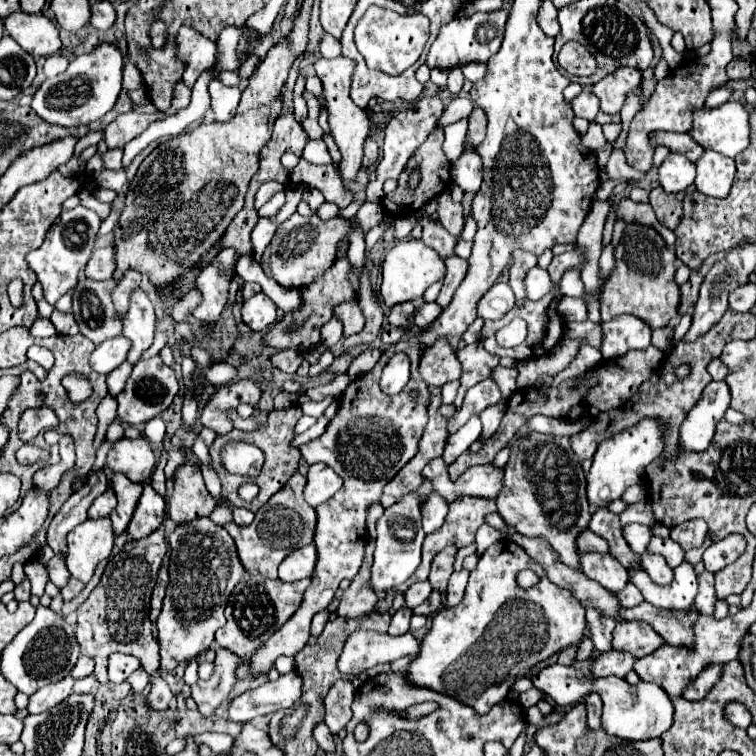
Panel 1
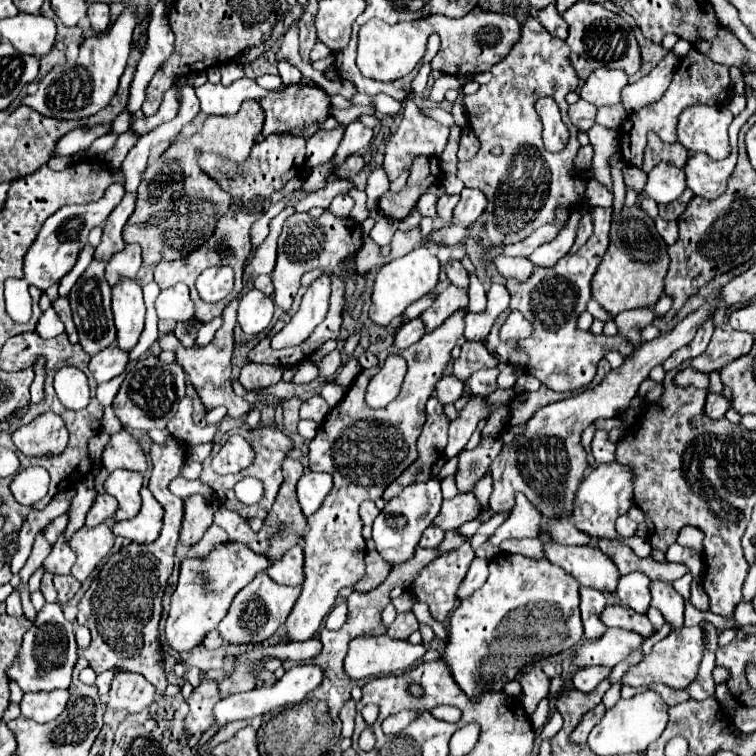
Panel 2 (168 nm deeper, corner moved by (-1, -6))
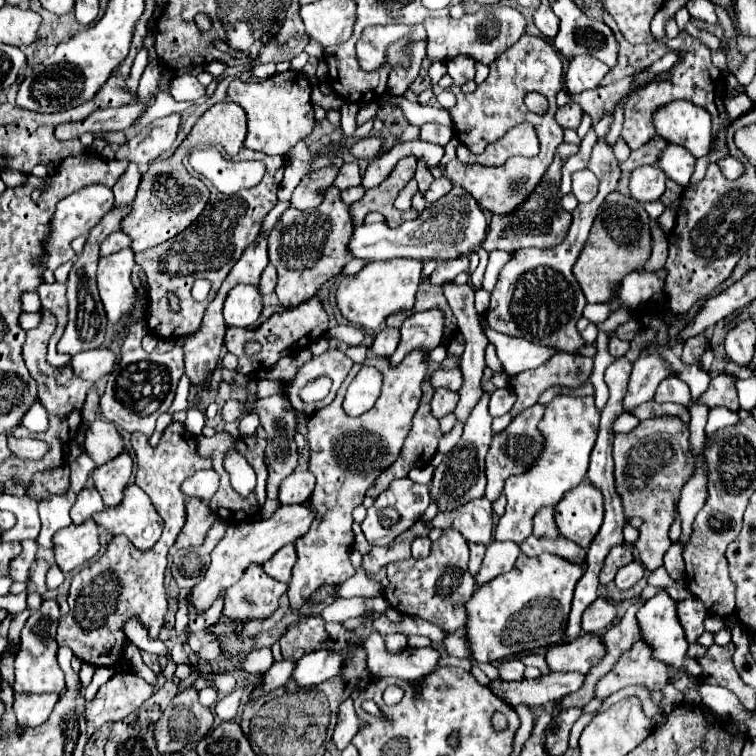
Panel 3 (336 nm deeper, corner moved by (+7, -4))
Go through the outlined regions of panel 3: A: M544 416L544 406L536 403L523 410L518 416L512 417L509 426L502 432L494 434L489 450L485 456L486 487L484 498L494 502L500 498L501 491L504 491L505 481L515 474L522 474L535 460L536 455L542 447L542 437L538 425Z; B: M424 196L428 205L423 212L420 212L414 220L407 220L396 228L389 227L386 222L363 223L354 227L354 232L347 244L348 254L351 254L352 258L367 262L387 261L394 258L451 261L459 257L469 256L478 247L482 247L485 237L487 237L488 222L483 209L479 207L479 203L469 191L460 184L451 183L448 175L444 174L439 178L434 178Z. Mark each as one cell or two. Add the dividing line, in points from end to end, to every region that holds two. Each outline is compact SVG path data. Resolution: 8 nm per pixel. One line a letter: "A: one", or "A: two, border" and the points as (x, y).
A: one
B: two, border (453, 184), (441, 197), (428, 203)

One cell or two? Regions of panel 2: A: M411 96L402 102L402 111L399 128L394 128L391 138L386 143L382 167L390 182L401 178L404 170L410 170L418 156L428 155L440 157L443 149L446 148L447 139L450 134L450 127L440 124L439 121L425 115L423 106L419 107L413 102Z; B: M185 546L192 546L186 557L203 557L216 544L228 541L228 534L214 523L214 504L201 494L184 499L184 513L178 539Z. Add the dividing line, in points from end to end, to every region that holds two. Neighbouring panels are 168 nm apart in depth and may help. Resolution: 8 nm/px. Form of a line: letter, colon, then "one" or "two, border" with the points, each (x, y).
A: one
B: two, border (214, 523), (203, 534), (193, 546)

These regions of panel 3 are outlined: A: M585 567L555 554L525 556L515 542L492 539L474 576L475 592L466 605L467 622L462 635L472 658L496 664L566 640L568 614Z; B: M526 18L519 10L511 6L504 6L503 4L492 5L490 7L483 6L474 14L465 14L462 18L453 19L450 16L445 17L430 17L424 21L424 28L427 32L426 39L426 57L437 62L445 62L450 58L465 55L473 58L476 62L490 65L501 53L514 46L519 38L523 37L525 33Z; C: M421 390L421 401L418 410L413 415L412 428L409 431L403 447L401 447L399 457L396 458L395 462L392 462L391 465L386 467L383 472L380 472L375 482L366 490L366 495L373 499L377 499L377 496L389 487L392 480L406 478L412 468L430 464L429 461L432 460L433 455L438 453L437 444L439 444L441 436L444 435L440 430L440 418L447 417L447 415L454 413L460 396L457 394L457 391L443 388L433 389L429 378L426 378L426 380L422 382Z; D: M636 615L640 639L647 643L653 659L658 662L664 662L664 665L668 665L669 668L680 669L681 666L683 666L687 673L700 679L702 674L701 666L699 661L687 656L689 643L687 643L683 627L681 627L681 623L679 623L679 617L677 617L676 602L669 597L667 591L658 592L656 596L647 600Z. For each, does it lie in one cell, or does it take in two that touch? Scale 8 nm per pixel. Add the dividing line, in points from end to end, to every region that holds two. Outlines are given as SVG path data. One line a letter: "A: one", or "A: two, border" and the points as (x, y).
A: two, border (520, 553), (512, 569), (500, 573), (476, 588)
B: one
C: two, border (434, 389), (429, 408), (439, 419)
D: one

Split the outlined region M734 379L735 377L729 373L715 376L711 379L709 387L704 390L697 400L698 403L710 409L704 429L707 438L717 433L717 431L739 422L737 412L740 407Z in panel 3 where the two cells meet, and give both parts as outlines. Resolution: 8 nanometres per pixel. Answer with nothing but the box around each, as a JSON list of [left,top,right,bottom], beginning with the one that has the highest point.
[[697,373,740,413],[705,406,739,438]]

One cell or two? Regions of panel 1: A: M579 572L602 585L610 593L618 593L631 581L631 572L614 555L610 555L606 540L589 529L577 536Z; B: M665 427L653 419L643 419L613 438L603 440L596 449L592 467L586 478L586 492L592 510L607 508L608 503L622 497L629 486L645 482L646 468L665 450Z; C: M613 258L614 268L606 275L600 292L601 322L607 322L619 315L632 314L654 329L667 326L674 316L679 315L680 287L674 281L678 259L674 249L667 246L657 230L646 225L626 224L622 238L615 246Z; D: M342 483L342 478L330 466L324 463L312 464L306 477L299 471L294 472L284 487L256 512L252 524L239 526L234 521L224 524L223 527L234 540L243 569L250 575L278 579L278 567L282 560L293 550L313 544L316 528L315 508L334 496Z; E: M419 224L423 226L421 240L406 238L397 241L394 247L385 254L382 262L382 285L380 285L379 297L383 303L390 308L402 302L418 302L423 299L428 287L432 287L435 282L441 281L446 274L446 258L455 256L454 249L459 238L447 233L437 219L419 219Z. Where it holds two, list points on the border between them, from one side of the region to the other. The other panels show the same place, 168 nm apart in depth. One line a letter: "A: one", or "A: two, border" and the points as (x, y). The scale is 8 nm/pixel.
A: two, border (579, 551), (594, 551), (608, 553)
B: one
C: one
D: two, border (306, 477), (302, 488), (302, 497), (314, 509)
E: two, border (420, 240), (432, 249), (444, 261)

